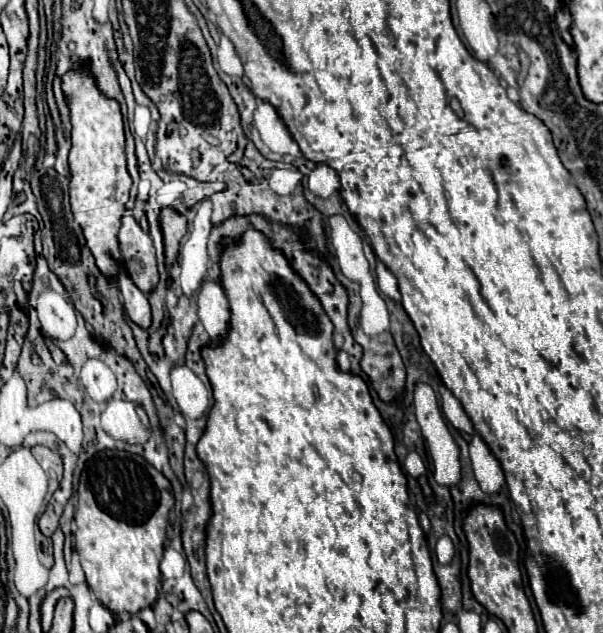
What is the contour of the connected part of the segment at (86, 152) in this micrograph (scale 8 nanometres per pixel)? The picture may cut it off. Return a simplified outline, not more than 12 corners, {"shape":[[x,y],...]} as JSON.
{"shape":[[87,62],[63,76],[71,210],[101,272],[133,184],[121,106]]}

